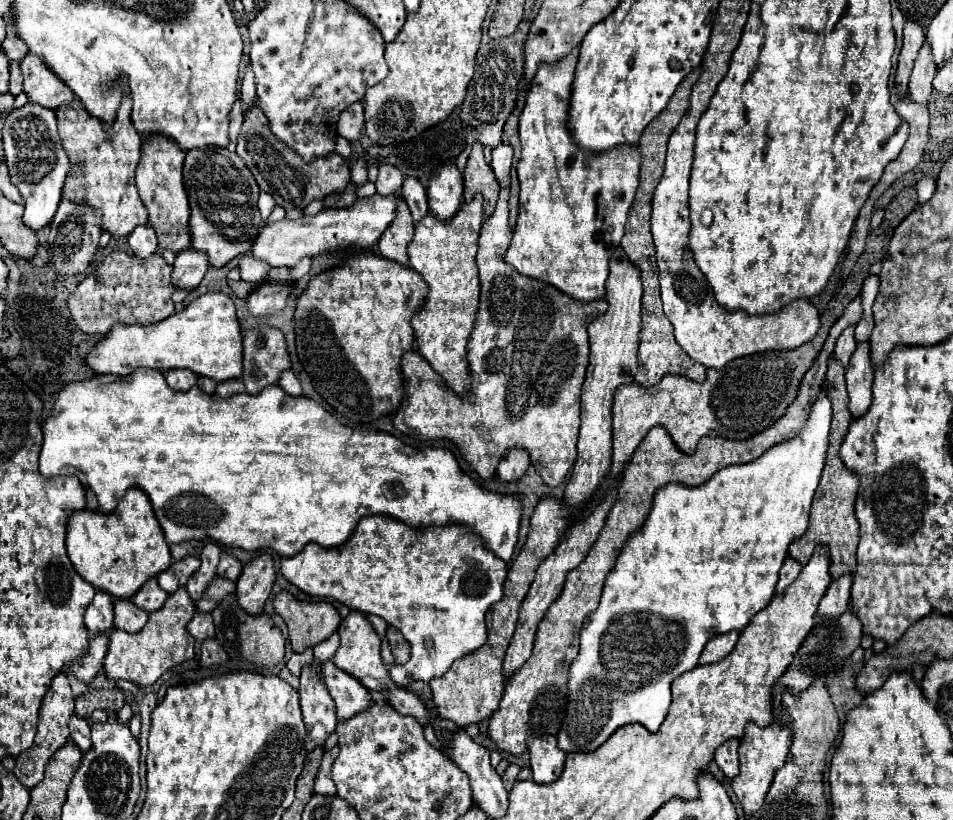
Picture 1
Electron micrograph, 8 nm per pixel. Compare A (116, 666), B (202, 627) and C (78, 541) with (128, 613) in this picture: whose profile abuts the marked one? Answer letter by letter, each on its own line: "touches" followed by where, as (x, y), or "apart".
A: touches (136, 631)
B: apart
C: touches (121, 598)

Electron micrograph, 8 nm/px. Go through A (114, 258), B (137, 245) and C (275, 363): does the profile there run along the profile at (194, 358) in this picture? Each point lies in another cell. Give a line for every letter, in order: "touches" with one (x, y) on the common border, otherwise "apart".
A: touches (136, 324)
B: apart
C: touches (242, 354)

